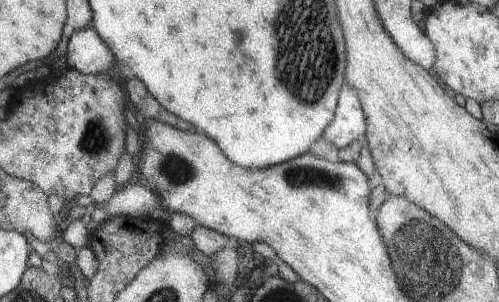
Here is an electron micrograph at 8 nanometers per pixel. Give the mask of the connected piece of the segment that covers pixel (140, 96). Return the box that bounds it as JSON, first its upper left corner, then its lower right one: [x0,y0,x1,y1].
[127,77,195,132]

